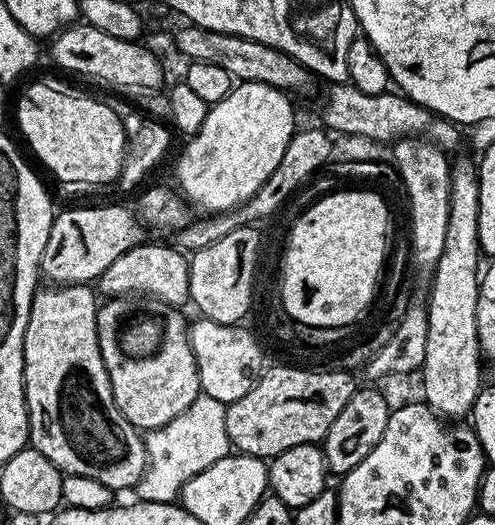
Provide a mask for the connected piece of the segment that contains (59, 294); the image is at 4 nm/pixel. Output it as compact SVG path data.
M43 285L36 290L33 301L31 302L31 312L29 313L29 321L25 325L25 337L23 338L23 392L25 393L25 401L27 402L27 425L29 428L29 443L36 451L40 451L45 457L49 457L49 461L53 461L53 465L57 465L60 471L68 475L80 475L81 477L93 477L93 481L101 481L101 485L105 485L112 493L119 493L126 487L131 489L138 488L139 479L143 476L143 472L147 469L147 445L144 436L131 424L126 417L121 413L121 409L117 409L117 401L113 401L113 389L109 385L109 373L105 369L105 361L101 357L101 349L97 341L97 313L99 312L100 304L97 300L97 295L90 286L87 285Z

